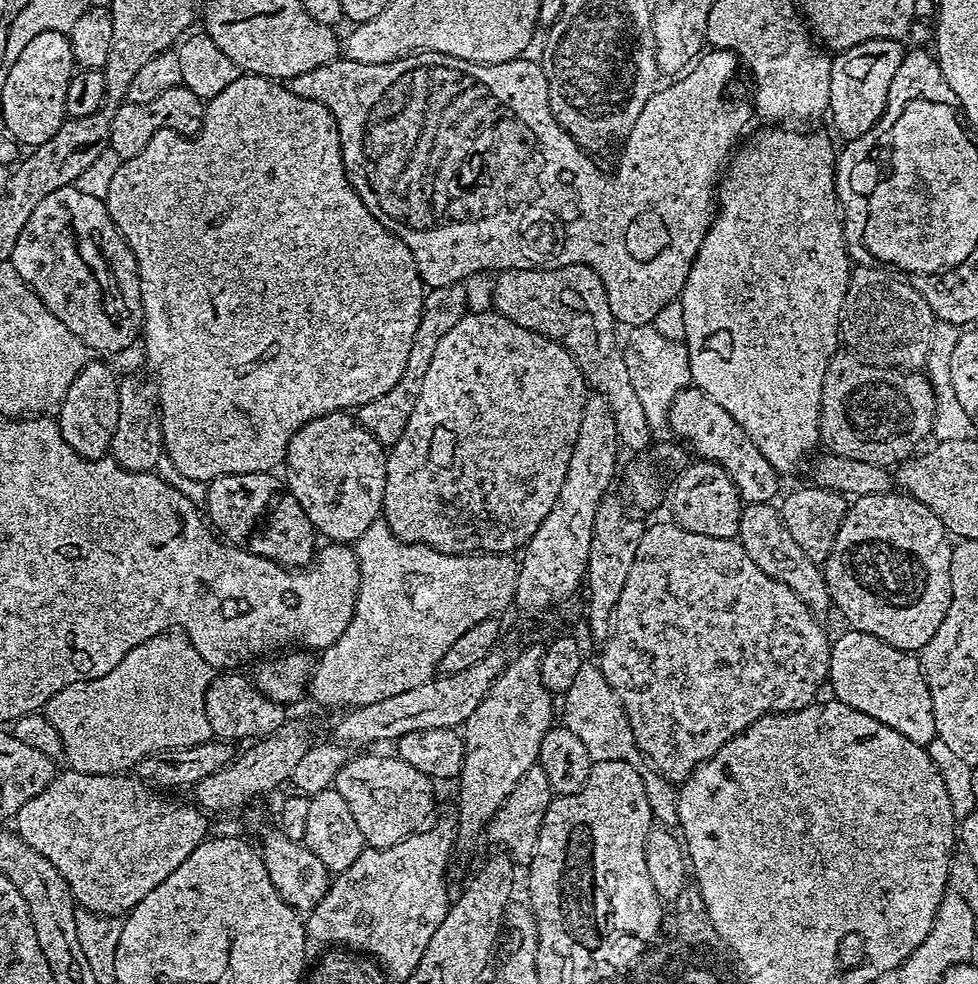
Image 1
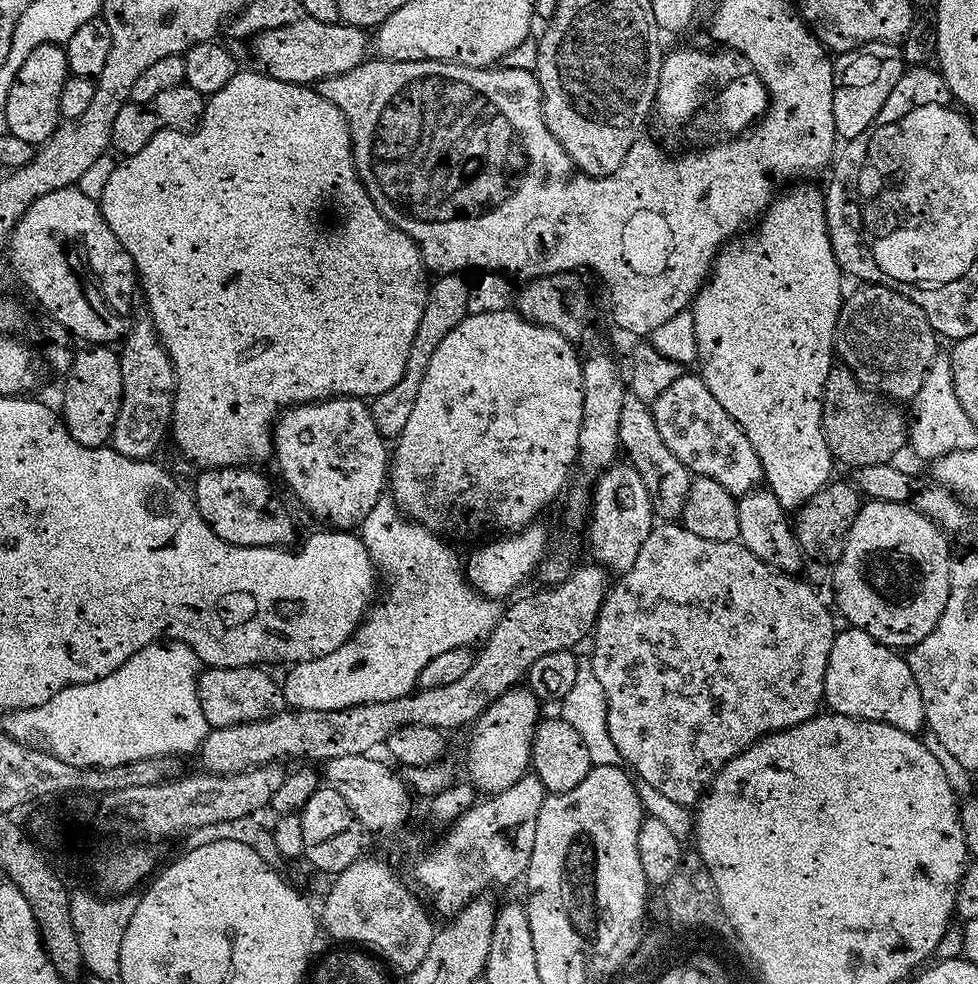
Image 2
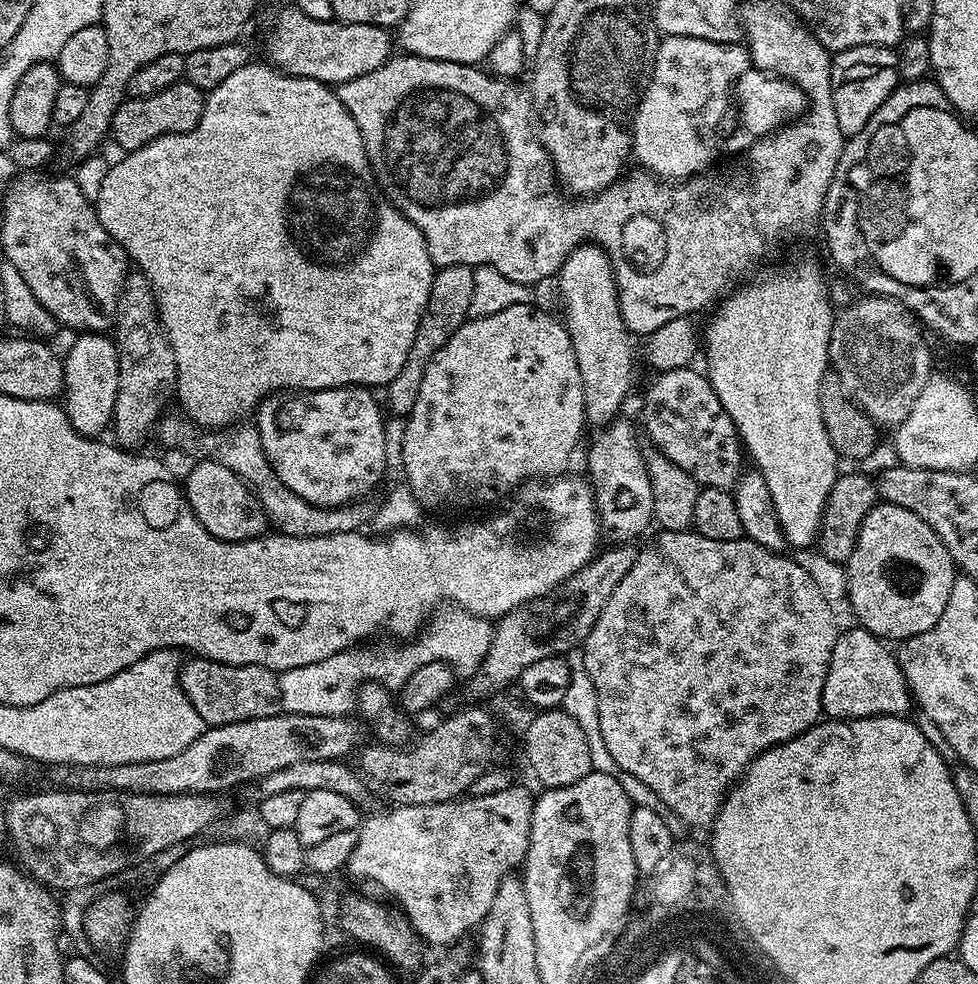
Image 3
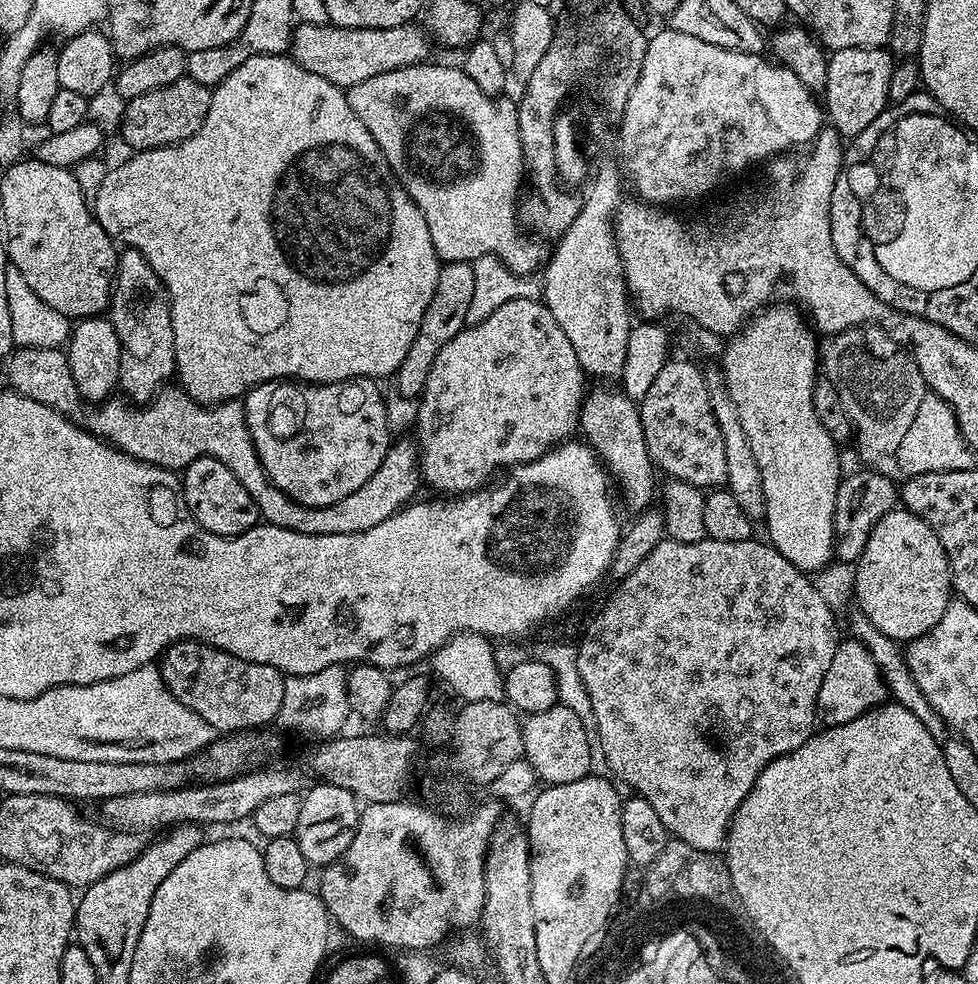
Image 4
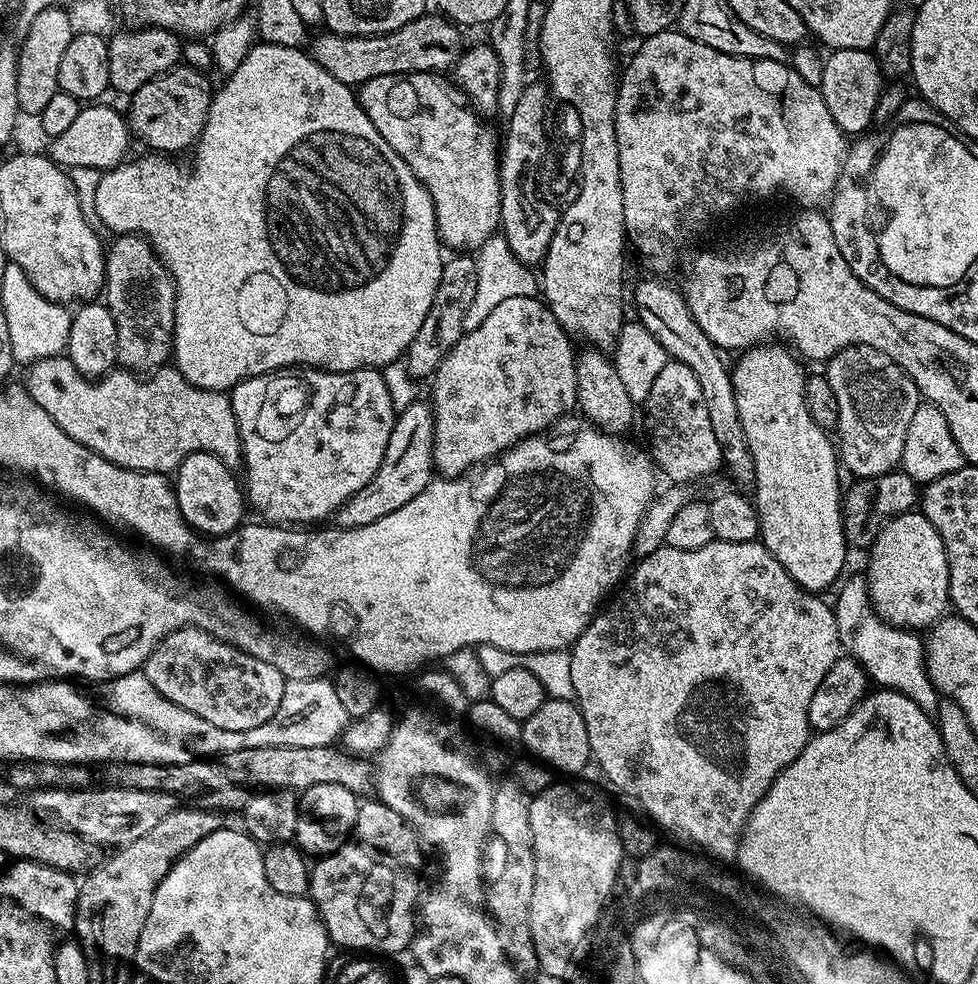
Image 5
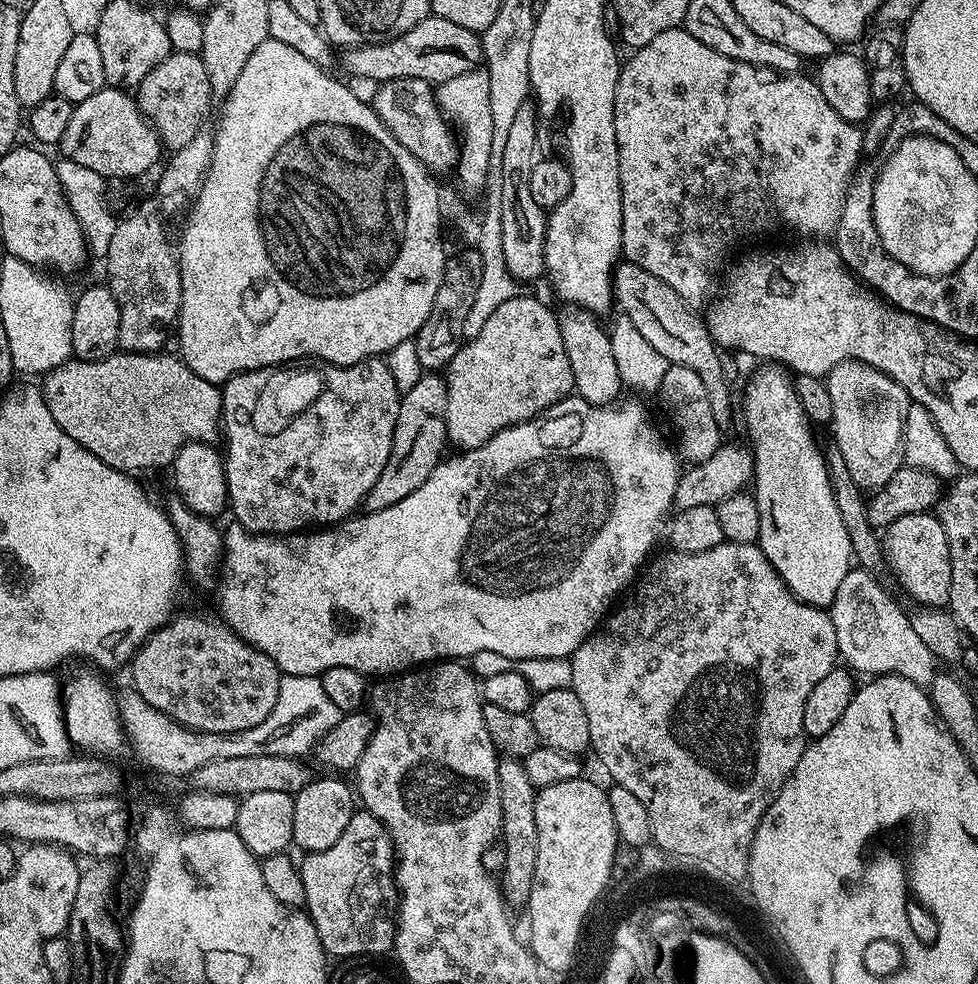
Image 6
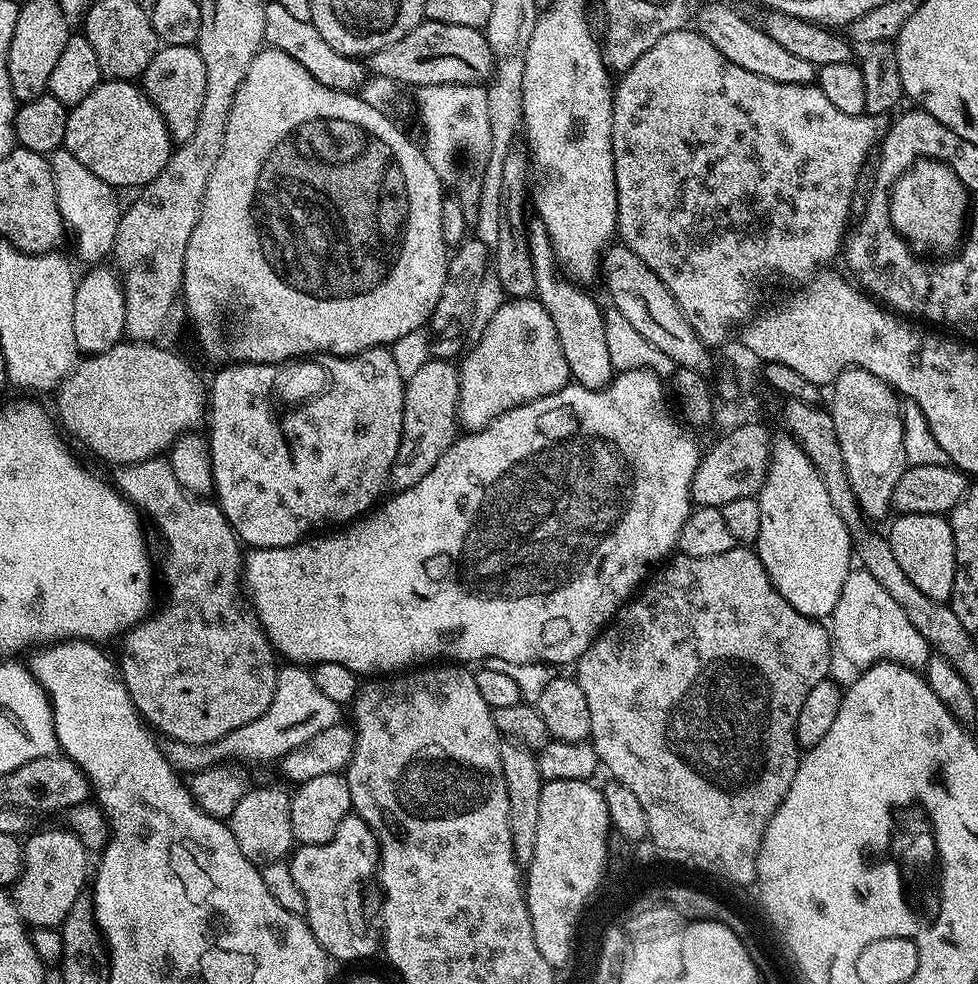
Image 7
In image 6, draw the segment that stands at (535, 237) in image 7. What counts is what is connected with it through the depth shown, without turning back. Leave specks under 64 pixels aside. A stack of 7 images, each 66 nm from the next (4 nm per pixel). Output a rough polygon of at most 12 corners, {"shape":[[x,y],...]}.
{"shape":[[585,308],[556,321],[575,395],[615,404],[622,385],[610,332]]}

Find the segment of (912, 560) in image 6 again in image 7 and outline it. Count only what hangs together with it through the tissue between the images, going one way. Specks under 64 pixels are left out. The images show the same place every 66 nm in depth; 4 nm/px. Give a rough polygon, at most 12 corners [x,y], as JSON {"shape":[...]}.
{"shape":[[900,514],[886,538],[922,594],[951,601],[954,534],[934,514]]}

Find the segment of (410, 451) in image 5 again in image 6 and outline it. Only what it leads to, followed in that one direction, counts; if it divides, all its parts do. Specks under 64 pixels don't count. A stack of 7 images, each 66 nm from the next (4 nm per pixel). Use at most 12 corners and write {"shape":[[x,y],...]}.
{"shape":[[446,382],[400,397],[390,458],[364,512],[414,494],[449,447]]}

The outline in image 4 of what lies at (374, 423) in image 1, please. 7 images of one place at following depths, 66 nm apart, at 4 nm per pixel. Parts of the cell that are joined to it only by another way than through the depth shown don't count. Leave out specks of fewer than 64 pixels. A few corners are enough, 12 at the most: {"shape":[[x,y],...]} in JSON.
{"shape":[[449,260],[394,388],[419,398],[438,350],[467,325],[474,270]]}

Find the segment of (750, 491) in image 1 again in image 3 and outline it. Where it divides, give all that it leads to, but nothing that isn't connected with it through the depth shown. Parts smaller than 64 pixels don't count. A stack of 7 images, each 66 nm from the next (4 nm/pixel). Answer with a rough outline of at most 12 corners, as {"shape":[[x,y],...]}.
{"shape":[[692,366],[644,396],[651,447],[706,488],[742,475],[740,434]]}

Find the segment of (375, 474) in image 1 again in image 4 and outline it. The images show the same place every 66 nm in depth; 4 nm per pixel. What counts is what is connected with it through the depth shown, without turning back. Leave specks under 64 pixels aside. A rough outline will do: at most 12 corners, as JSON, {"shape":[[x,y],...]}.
{"shape":[[367,376],[308,384],[280,458],[264,454],[270,384],[242,400],[274,486],[342,502],[382,466],[385,393]]}

